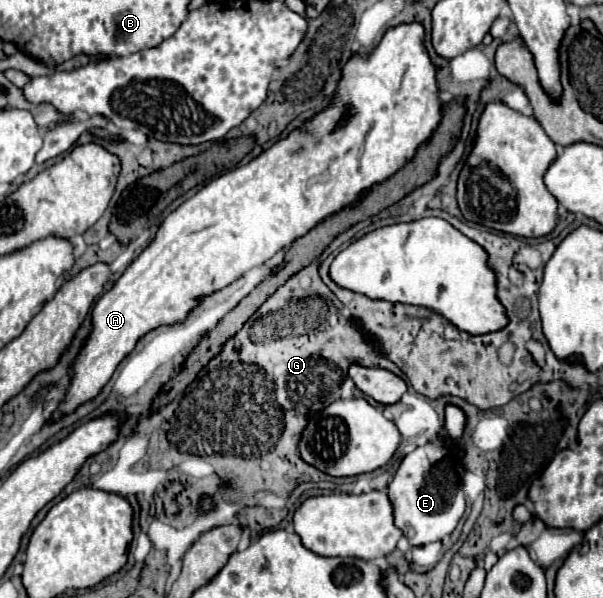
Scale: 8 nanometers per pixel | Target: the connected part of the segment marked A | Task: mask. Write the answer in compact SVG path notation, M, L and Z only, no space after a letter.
M420 22L398 24L386 30L378 46L368 56L354 52L348 58L342 66L336 92L324 110L306 120L300 128L292 130L286 138L274 142L252 162L236 166L234 170L214 178L168 214L152 244L126 268L112 290L96 302L92 310L94 330L72 366L72 384L52 418L72 412L76 406L94 398L110 380L124 356L132 352L138 338L148 330L184 320L200 296L212 294L246 274L250 268L264 264L284 246L290 246L296 238L312 230L318 222L350 206L364 190L384 182L390 174L396 174L406 162L410 162L416 150L432 138L442 120L442 100L436 84L436 72L438 68L432 64L424 46L424 26Z

